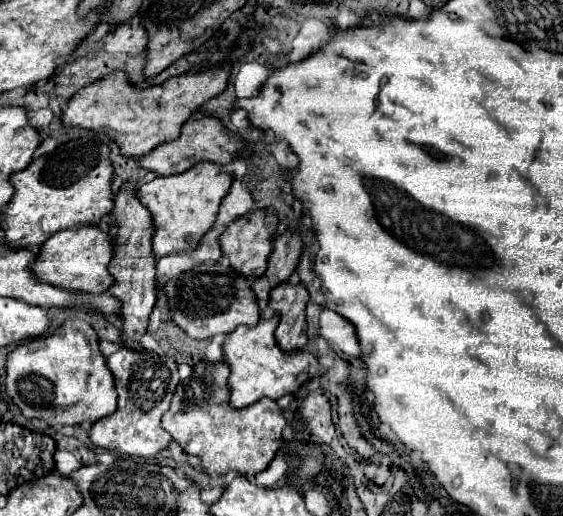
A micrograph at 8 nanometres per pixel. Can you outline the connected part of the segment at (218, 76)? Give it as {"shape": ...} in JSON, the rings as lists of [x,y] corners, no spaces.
{"shape":[[[229,65],[201,73],[189,71],[173,77],[165,85],[139,89],[129,81],[129,75],[125,71],[117,69],[77,91],[63,111],[63,123],[67,127],[87,127],[93,131],[103,131],[119,143],[123,155],[141,157],[161,143],[175,141],[181,133],[181,125],[193,115],[193,111],[207,103],[211,97],[225,91],[229,73]]]}

